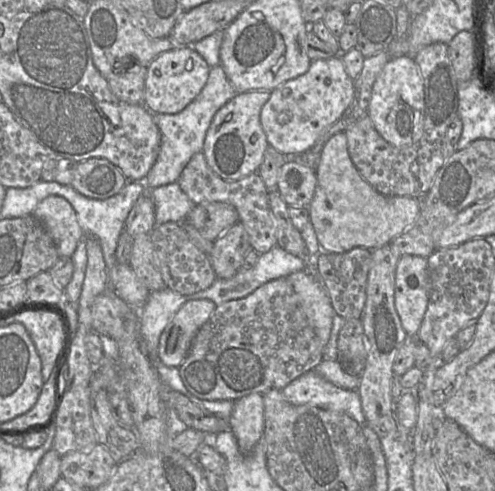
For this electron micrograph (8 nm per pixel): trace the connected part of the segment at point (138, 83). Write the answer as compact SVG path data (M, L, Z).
M133 61L133 64L125 66L113 68L113 75L105 78L108 86L119 100L131 105L143 105L146 65Z

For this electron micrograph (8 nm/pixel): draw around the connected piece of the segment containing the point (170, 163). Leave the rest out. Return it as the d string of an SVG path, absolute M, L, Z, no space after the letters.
M218 65L210 69L205 86L182 111L177 114L153 114L154 122L160 132L160 145L156 161L144 180L147 189L178 181L190 159L196 153L202 152L205 136L215 113L236 94L222 66Z

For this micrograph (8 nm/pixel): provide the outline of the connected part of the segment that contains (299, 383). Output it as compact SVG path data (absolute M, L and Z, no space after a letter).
M314 369L290 382L281 393L292 405L311 405L343 412L361 427L367 424L357 390L340 388L320 376Z

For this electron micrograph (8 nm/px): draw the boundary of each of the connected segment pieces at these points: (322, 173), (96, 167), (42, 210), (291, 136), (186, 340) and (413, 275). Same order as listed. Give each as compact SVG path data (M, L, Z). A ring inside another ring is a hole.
M345 132L334 134L323 146L316 176L317 185L308 212L321 251L340 254L353 248L375 250L390 244L419 216L416 199L383 196L360 176L350 158Z
M89 158L76 164L70 185L86 197L104 200L120 192L127 182L120 169L108 160Z
M50 195L38 203L33 215L52 237L59 257L71 257L84 233L70 203L61 196Z
M339 56L313 60L308 71L291 79L270 92L260 112L260 123L268 144L285 156L300 155L309 151L329 126L343 115L354 98L354 80L348 75Z
M208 299L191 300L181 306L159 337L158 358L178 368L199 329L208 321L216 305Z
M403 255L395 271L394 305L407 336L416 337L429 302L427 258Z

